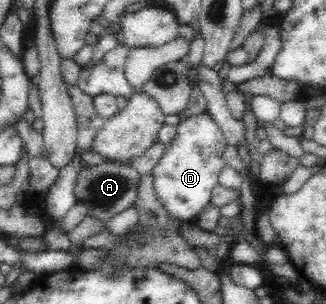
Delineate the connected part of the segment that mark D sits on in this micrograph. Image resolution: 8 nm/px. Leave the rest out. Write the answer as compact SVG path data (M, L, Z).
M208 113L193 115L177 124L175 139L165 145L165 153L150 171L153 189L171 220L194 220L204 209L203 205L210 202L210 193L218 184L223 165L226 165L223 152L227 145L221 128Z

